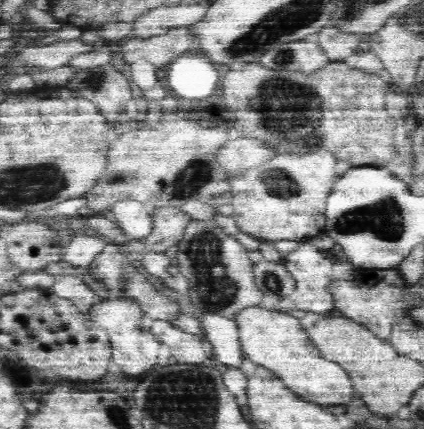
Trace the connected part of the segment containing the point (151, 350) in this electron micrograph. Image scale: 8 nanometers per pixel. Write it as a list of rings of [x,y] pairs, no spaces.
[[[112,300],[112,302],[102,302],[102,304],[95,303],[87,314],[92,322],[107,330],[113,348],[112,362],[120,366],[122,373],[130,376],[142,376],[158,366],[160,342],[156,342],[156,339],[152,338],[152,333],[142,326],[141,320],[144,314],[140,310],[138,302]]]

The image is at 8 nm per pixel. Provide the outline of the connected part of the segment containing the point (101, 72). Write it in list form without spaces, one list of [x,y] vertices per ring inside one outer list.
[[[110,64],[93,69],[72,69],[63,88],[91,103],[97,113],[104,116],[108,126],[116,126],[120,122],[124,104],[130,104],[132,100],[128,78]]]

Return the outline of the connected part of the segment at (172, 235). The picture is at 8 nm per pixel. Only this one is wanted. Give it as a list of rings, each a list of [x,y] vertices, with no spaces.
[[[164,207],[154,212],[154,230],[148,236],[148,246],[156,252],[168,250],[168,246],[178,244],[185,233],[186,227],[193,218],[181,207]]]

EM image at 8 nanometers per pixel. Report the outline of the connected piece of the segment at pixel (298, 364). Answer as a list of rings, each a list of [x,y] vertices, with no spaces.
[[[260,305],[245,306],[233,316],[238,329],[240,348],[245,360],[250,360],[271,370],[286,385],[314,404],[342,404],[350,400],[350,380],[338,368],[338,364],[320,358],[316,347],[311,344],[307,333],[300,326],[299,319],[277,309],[266,309]]]

